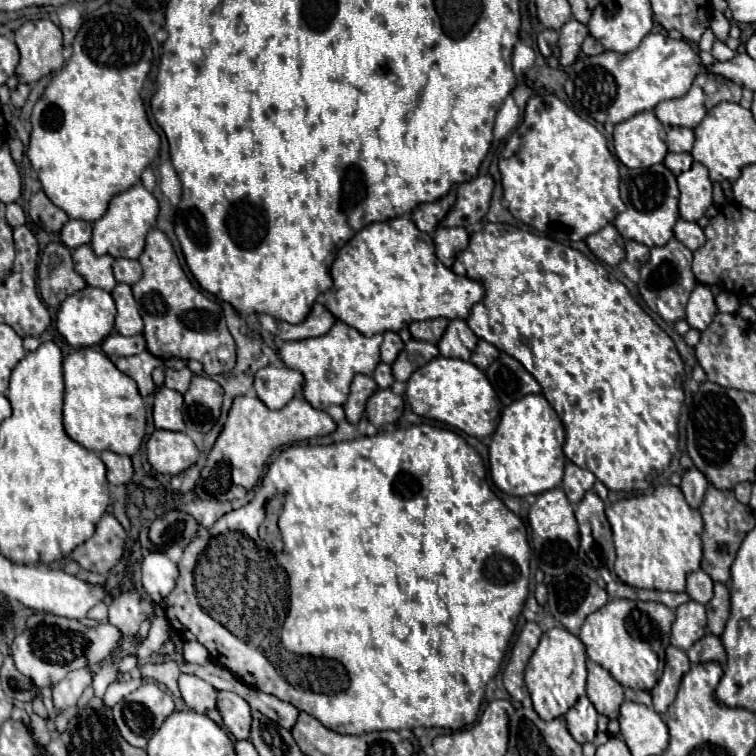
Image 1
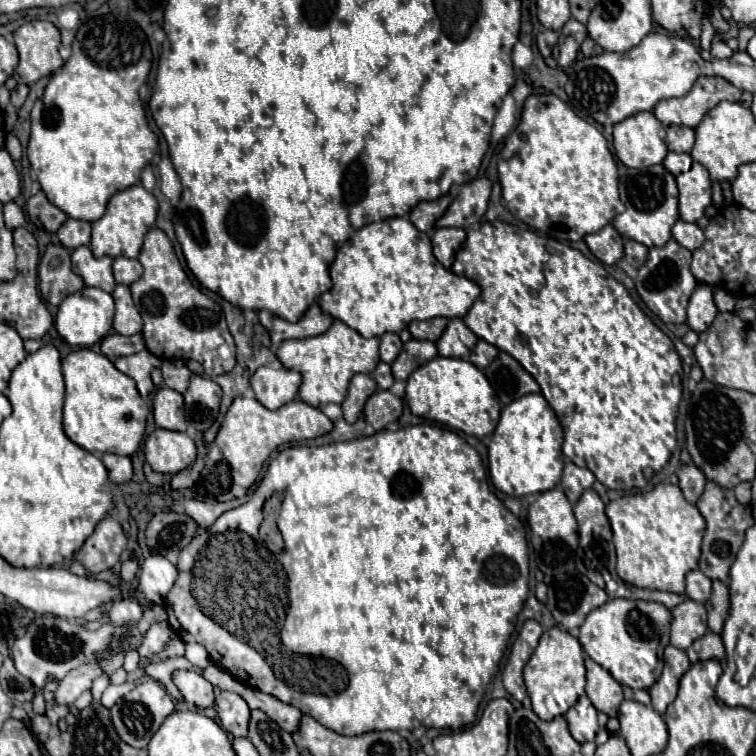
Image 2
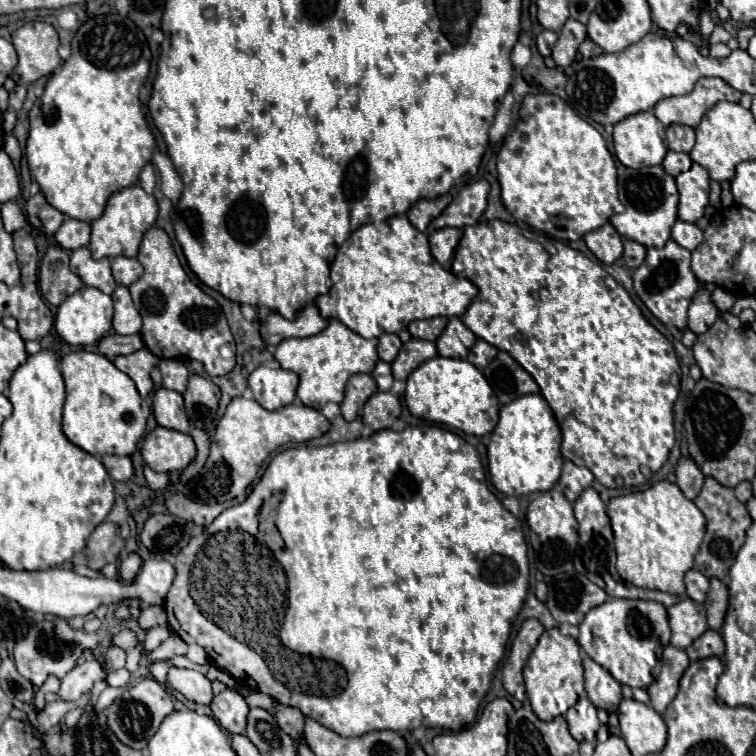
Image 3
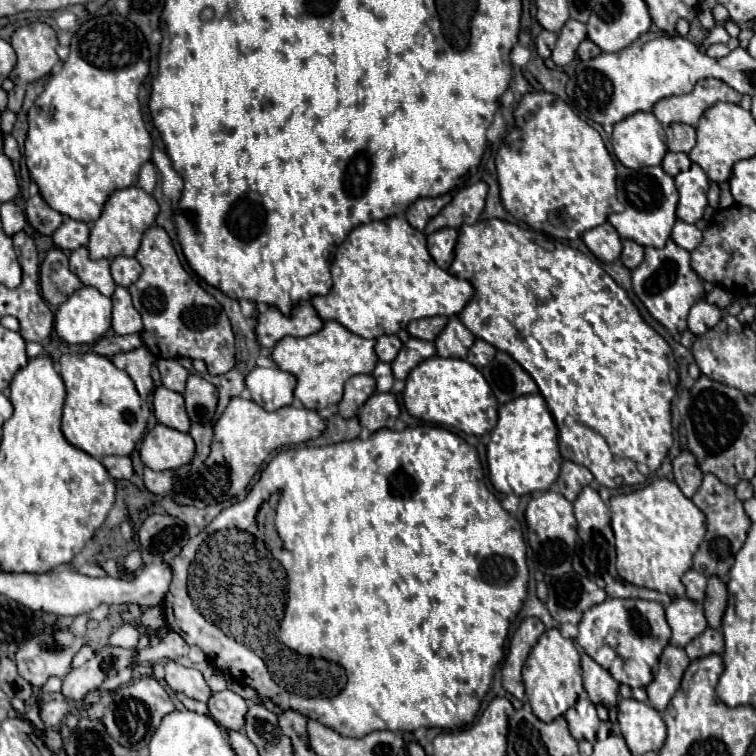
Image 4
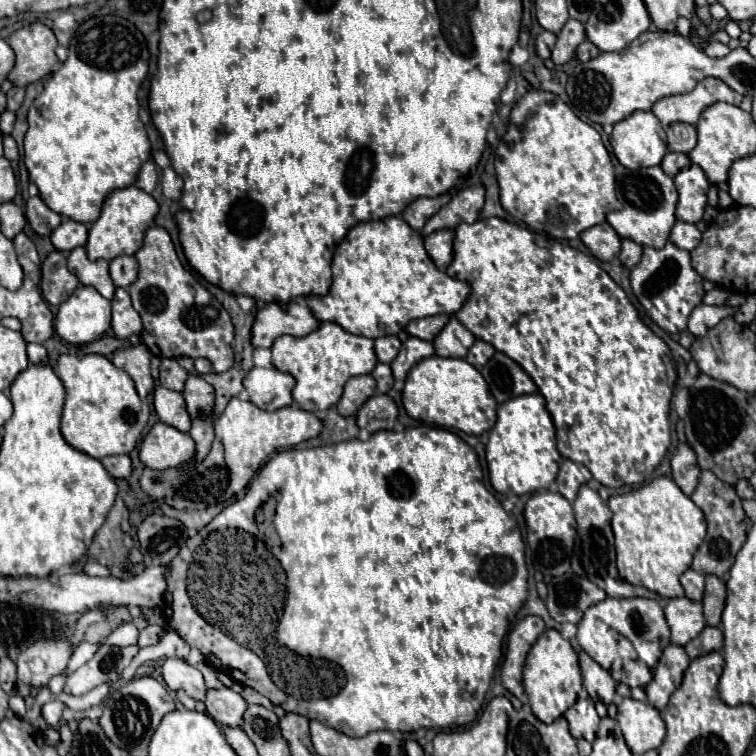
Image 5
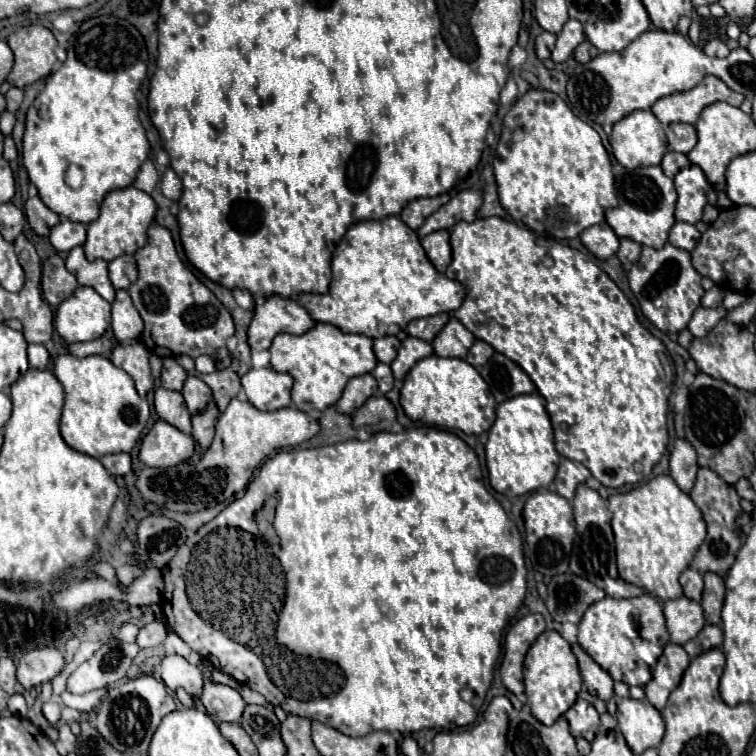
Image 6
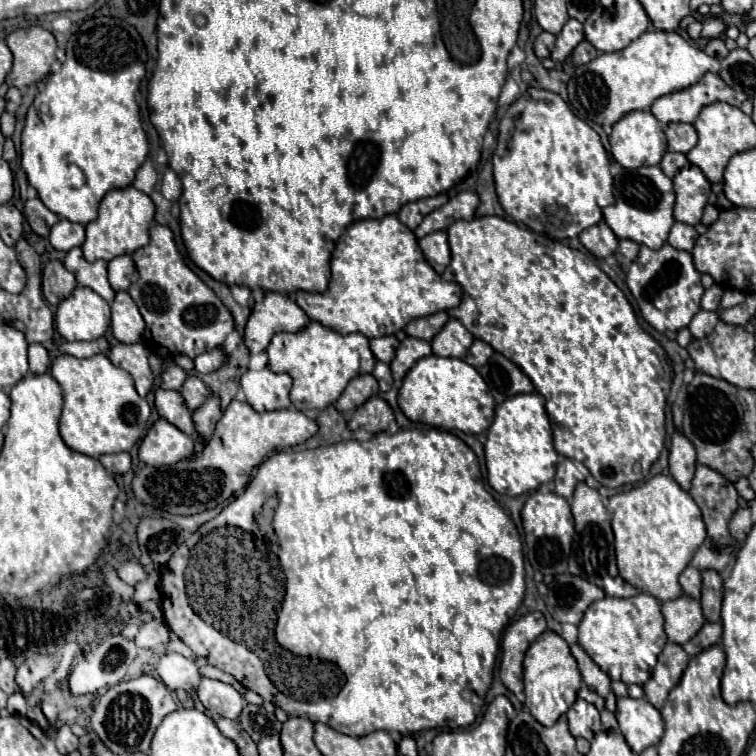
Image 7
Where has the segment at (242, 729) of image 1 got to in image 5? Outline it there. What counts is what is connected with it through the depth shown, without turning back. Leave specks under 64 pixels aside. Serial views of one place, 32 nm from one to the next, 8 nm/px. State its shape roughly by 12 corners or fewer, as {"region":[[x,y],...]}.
{"region":[[208,688],[206,712],[224,726],[240,726],[244,698],[232,688]]}

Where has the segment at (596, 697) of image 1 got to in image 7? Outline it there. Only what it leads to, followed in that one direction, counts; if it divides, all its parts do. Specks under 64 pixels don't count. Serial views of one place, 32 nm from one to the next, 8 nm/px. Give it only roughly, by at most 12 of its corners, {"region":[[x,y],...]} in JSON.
{"region":[[570,644],[584,684],[600,696],[610,692],[610,678],[580,644]]}

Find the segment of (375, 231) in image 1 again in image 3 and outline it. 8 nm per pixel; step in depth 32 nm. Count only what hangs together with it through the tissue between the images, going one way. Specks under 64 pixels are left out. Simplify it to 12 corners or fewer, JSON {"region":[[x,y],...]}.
{"region":[[406,216],[356,228],[314,304],[362,338],[462,316],[446,272]]}

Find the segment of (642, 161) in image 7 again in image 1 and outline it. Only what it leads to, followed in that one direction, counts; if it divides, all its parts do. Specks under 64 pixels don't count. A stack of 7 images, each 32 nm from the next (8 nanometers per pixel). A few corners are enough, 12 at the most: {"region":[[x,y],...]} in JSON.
{"region":[[654,112],[614,126],[614,150],[628,168],[660,164],[666,130]]}

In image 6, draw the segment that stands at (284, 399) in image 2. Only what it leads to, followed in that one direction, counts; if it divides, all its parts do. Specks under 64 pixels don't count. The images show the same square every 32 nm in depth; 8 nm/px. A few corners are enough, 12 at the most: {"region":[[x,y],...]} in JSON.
{"region":[[268,350],[252,353],[242,376],[258,410],[292,404],[292,376],[272,370]]}

